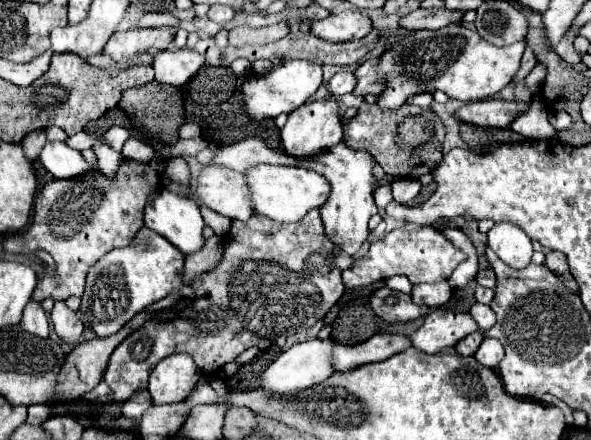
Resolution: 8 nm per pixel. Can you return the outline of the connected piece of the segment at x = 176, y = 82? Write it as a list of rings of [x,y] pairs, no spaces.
[[[165,49],[157,53],[153,61],[155,81],[181,87],[199,71],[203,63],[205,63],[203,55],[191,49]]]

